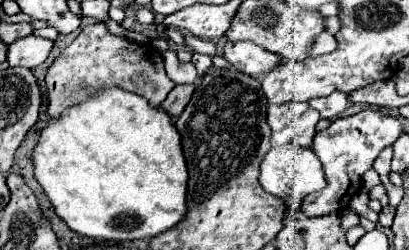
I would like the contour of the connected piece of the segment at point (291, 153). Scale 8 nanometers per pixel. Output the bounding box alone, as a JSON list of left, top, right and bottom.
[259,143,325,197]

